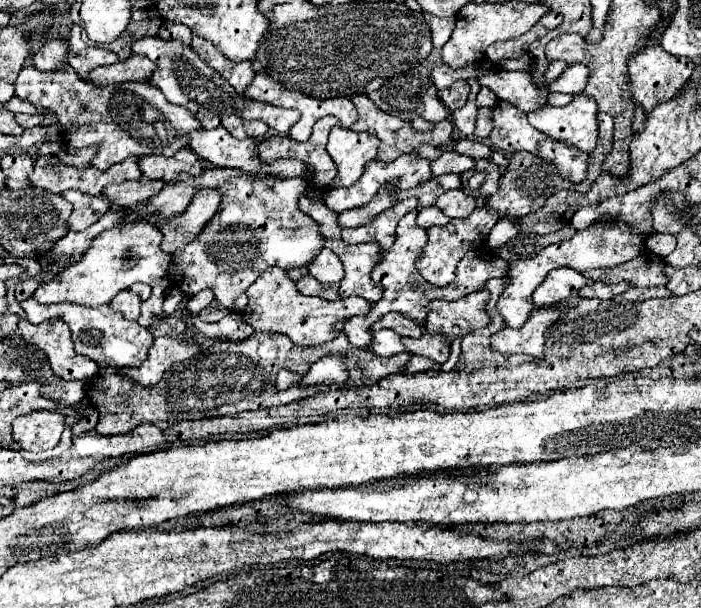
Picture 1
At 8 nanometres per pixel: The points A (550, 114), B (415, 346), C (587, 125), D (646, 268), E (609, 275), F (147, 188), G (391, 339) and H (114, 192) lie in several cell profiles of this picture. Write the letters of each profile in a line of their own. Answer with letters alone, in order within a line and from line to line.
A C
B
D E
F H
G

